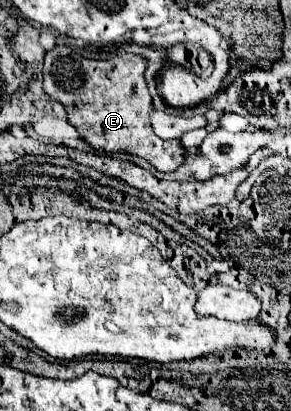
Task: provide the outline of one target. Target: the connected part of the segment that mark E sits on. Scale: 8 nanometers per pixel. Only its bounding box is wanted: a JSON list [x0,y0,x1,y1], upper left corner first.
[44,46,186,172]

